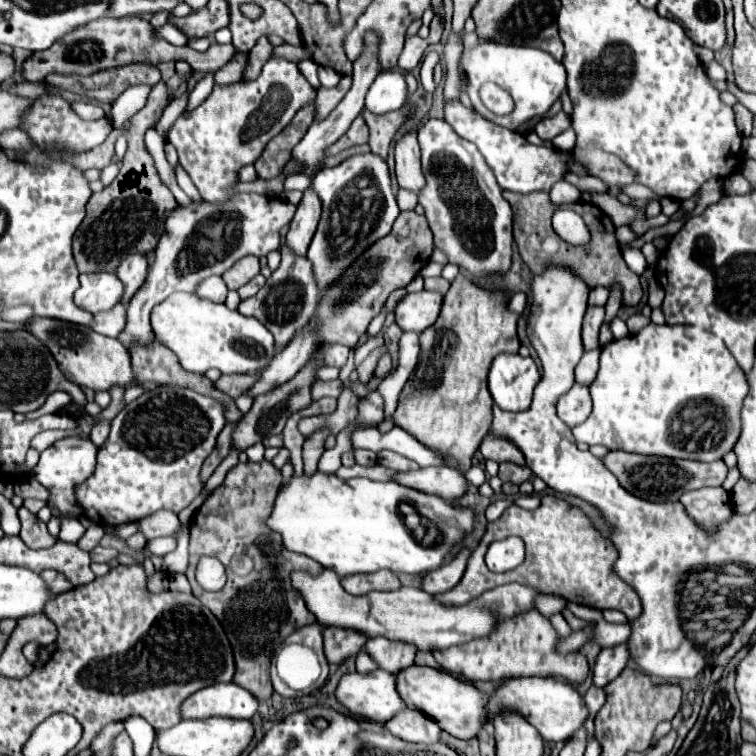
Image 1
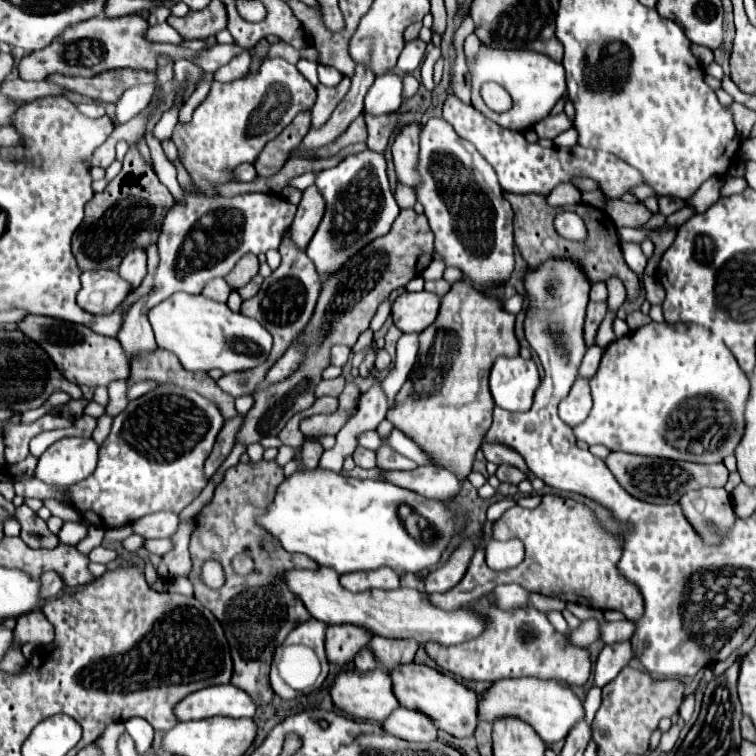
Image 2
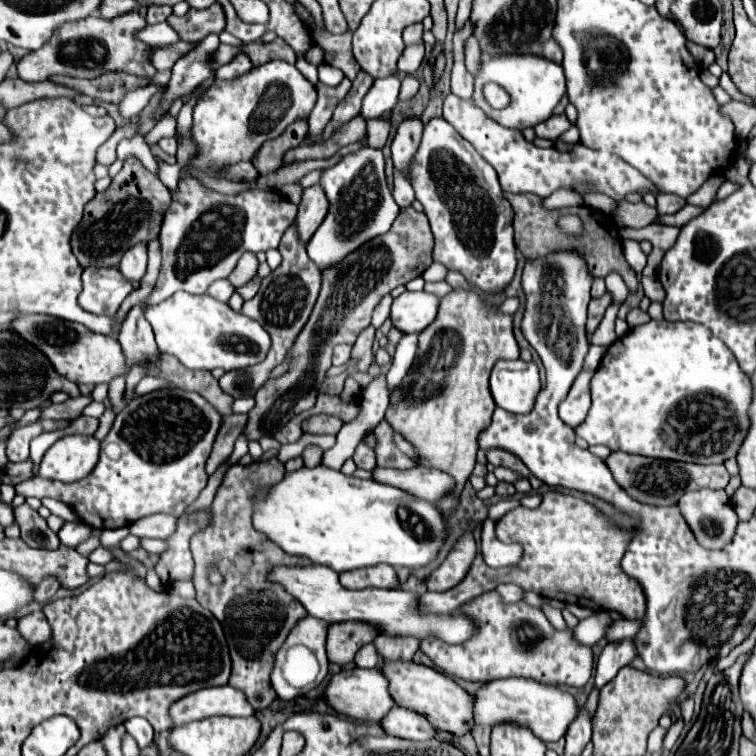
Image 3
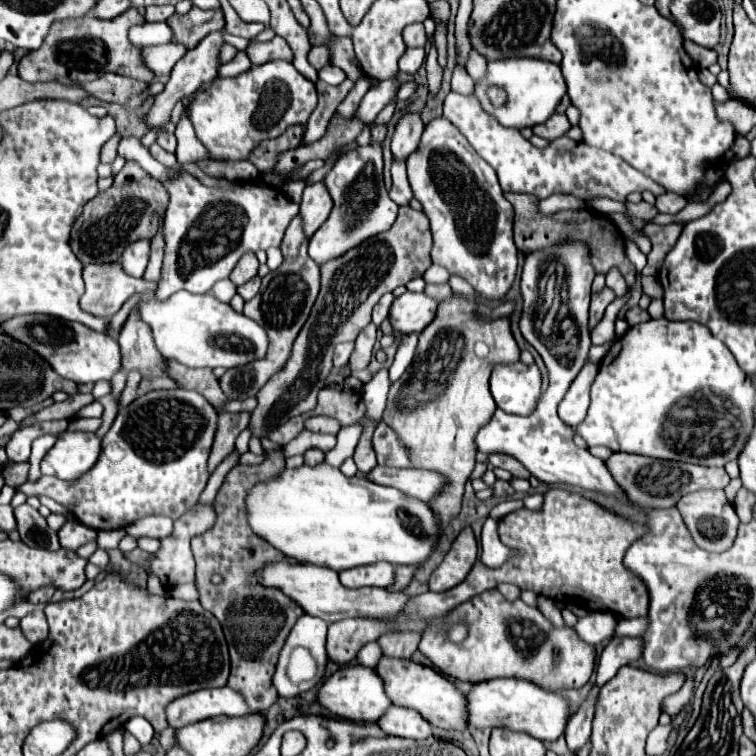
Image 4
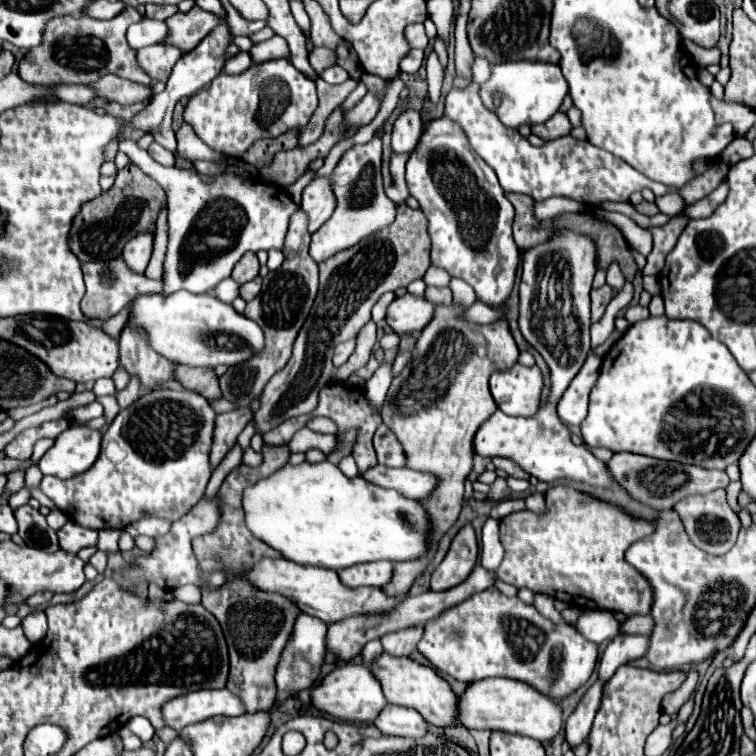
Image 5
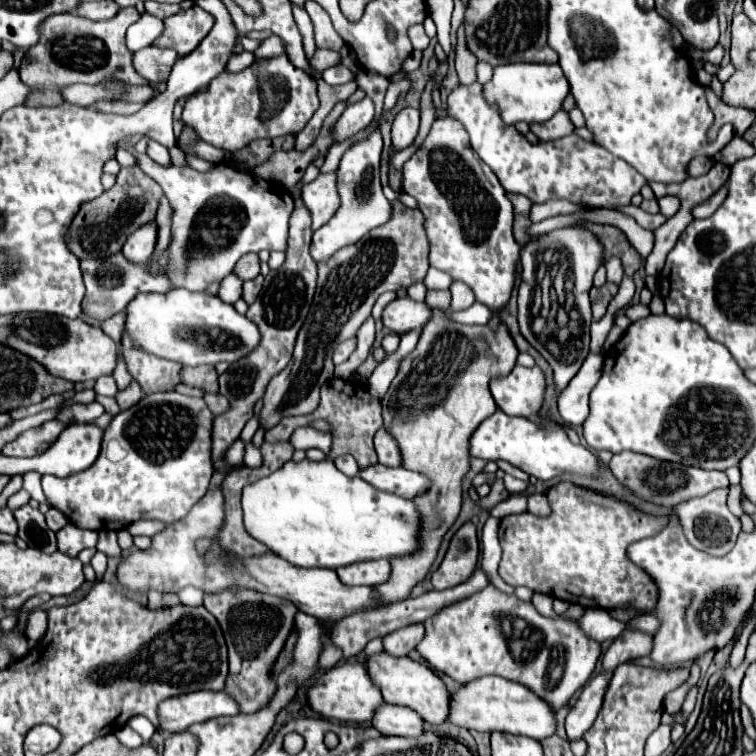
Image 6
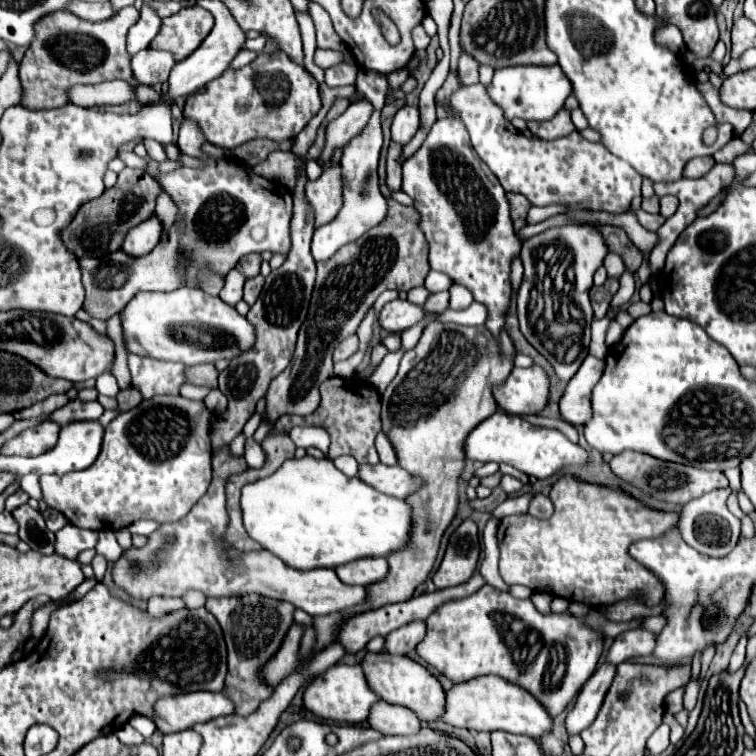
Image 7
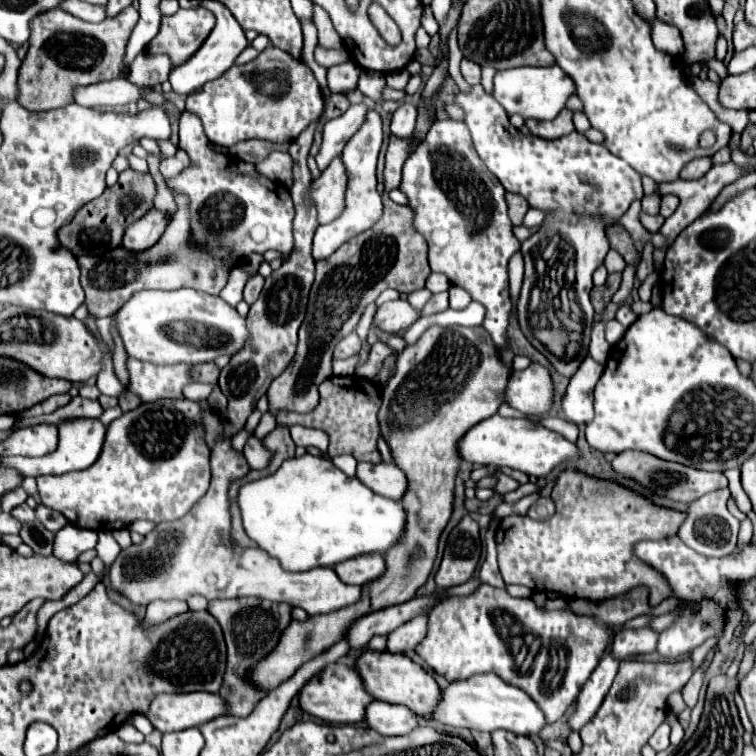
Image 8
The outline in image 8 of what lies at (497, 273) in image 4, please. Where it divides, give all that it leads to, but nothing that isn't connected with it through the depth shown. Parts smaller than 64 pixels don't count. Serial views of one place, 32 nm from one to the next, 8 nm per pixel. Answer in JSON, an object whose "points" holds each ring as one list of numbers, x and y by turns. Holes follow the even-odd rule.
{"points":[[436,120,428,130,424,142,406,160,402,168,400,190,406,194,408,206,414,212,416,232,420,232,426,238,428,262,432,272,448,276,450,282,462,286,474,302,480,302,486,308,486,320,482,326,500,350,508,348,506,328,512,310,508,294,508,260,520,248,520,242,512,234,512,222,508,218,508,206,504,200,506,190,496,180,496,176,488,174,486,166,478,158,468,126,456,120]]}

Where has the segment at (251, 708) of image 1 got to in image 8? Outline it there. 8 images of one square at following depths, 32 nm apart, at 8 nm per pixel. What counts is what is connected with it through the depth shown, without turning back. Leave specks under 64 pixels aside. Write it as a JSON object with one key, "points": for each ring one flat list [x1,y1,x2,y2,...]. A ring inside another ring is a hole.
{"points":[[188,692,188,694,156,694,146,718,156,730,178,732,198,724,206,724,226,712,226,704,218,694]]}

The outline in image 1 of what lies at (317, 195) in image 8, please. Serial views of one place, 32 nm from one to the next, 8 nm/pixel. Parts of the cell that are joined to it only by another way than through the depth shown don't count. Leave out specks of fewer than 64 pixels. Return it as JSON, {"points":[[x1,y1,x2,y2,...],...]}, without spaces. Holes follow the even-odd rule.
{"points":[[308,188,304,192,302,202,298,204,296,216,294,216,288,236,286,236,286,242,294,250,294,254,298,254,298,256,306,254,308,244,310,244,310,240,316,232,318,220,320,220,320,212,322,212,320,198,316,196,316,192,312,192,312,188]]}

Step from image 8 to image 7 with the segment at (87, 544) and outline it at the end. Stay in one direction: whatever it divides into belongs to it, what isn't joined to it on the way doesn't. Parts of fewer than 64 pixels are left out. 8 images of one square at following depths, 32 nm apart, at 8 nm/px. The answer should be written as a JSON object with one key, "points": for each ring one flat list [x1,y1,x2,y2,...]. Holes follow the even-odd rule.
{"points":[[66,524,62,530,56,532,56,554,64,556,68,560,74,560,80,552,94,548,98,540,98,532,94,530,82,530,72,524]]}

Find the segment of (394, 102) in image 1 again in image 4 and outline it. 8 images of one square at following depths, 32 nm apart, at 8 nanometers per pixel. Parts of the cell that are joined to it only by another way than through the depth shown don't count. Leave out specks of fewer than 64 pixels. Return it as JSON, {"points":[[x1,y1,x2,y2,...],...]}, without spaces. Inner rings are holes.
{"points":[[390,78,390,80,382,80,376,88,372,88,360,102,360,108,356,110,356,120,360,120,362,124,370,124,376,114,392,100,394,92,396,92,396,86,398,86,398,80,396,78]]}

